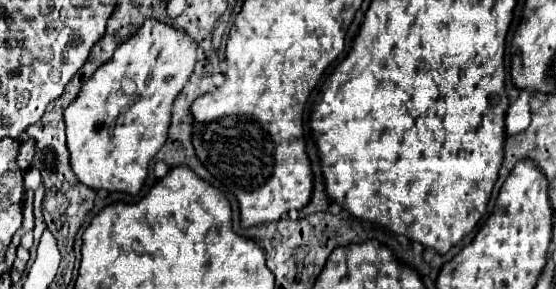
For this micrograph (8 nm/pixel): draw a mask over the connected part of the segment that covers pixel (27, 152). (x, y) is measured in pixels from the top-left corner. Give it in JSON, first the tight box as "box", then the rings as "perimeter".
{"box":[17,138,35,170],"perimeter":[[[29,138],[27,142],[23,142],[23,144],[19,146],[19,156],[17,156],[19,168],[21,168],[21,170],[27,170],[29,164],[31,164],[31,160],[33,160],[33,156],[35,156],[35,140]]]}

